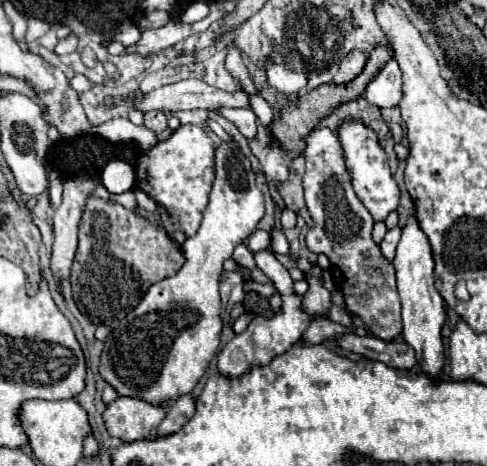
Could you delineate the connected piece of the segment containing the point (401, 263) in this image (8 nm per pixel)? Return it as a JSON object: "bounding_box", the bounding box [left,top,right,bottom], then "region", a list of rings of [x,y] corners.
{"bounding_box":[393,202,445,376],"region":[[[411,202],[407,224],[401,228],[401,242],[397,246],[397,256],[393,260],[397,290],[403,306],[403,338],[417,352],[417,360],[423,372],[439,376],[443,368],[443,338],[441,328],[445,324],[445,300],[433,286],[433,248],[421,230],[417,208]]]}

